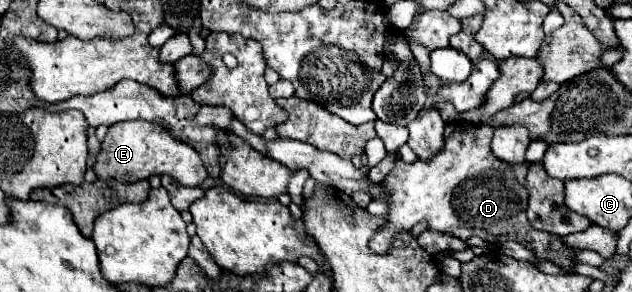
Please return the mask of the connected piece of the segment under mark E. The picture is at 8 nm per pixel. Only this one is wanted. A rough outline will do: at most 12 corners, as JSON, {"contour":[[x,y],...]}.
{"contour":[[142,120],[110,126],[96,156],[98,180],[168,174],[200,186],[194,148]]}

